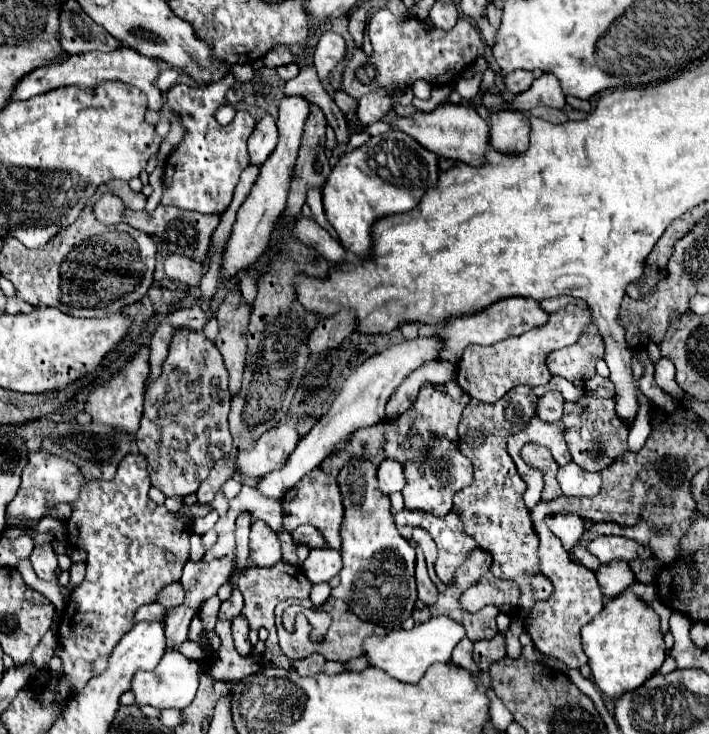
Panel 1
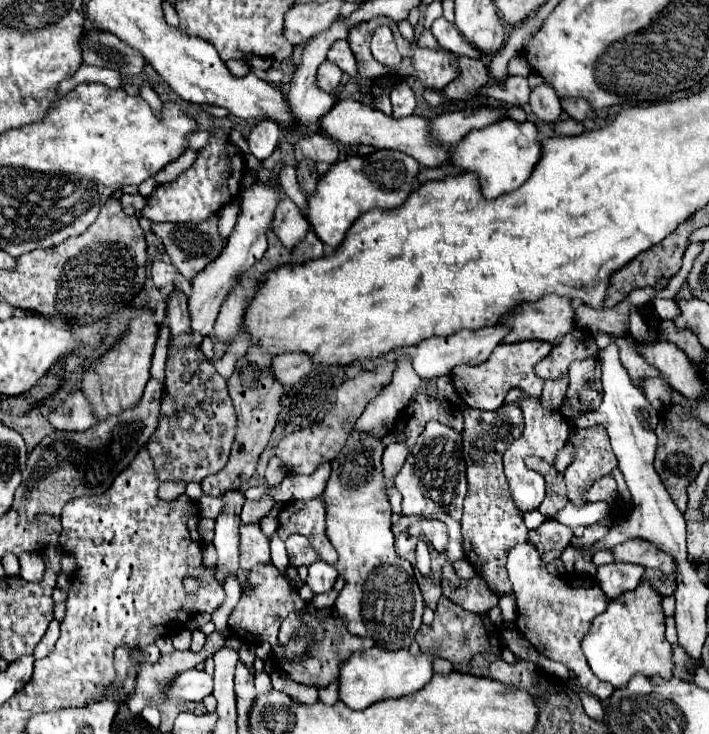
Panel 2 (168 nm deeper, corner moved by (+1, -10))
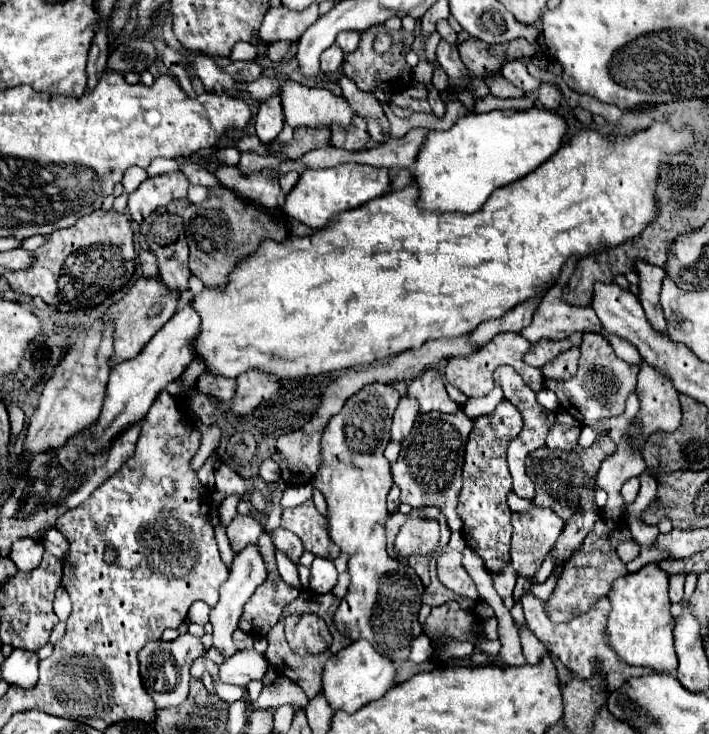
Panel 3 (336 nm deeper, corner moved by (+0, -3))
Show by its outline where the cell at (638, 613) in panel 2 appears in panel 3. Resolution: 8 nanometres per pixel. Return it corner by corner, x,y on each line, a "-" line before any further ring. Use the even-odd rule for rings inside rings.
649,564
635,574
627,574
615,580
609,602
611,614
607,620
605,636
613,652
631,666
647,666
657,672
675,672
677,670
677,654
673,646
673,626
675,618
669,614
669,596
667,596
669,576
657,566

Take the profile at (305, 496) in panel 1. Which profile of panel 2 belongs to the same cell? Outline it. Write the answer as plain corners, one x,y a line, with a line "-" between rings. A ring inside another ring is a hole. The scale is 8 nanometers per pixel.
320,497
312,501
292,501
292,503
286,503
284,511
278,517
278,535
282,539
288,539
294,533
308,537
318,557
334,565
338,559
338,553
334,551
332,543
324,533
326,529
324,521
326,521
326,509

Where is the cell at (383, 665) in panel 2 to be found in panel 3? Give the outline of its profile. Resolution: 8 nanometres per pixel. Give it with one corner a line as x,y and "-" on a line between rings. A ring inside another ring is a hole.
357,640
331,656
323,670
323,694
333,710
357,712
365,704
383,698
397,684
395,662
381,656
367,640

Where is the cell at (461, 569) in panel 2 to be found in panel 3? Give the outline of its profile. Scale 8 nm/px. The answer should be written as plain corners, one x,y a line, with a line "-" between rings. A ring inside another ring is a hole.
445,550
437,562
437,576
439,580
461,592
463,596
469,596
469,598
479,598
477,590
475,590
475,584
471,580
471,576
465,572
463,568
463,562
461,562
461,552
453,552
453,550

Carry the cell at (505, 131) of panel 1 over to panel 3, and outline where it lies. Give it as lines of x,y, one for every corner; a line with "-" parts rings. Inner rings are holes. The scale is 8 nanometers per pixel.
529,108
529,110
493,110
487,114
467,114
457,120
451,130
431,132
427,136
427,144
419,150
419,160
413,170
413,176
419,186
419,206
427,210
447,210
447,212
475,212
483,208
487,198
495,188
507,186
527,172
533,172
543,160
555,154
561,138
565,134
565,120
555,112
547,112
545,108

